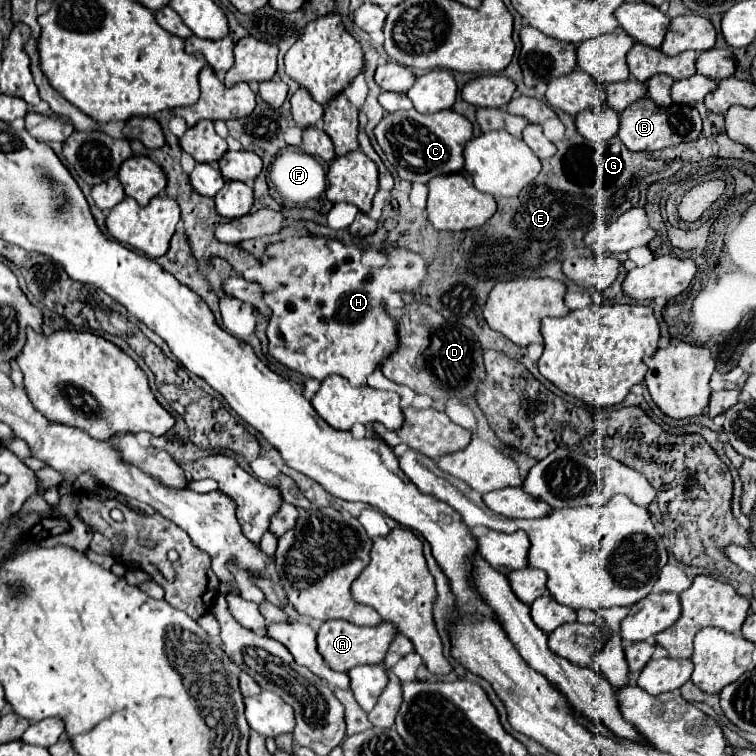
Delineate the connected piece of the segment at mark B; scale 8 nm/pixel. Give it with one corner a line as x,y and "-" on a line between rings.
644,96
620,114
618,138
624,142
628,150
654,152
654,150
662,150
672,144
692,142
700,136
700,130
702,130
702,122
700,122
700,114
696,108
686,106
686,104
672,104
668,108
660,108
648,96

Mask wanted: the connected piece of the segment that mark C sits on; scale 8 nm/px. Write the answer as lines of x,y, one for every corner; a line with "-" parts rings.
400,110
386,114
374,128
374,136
386,154
386,160
394,166
398,176
408,182
426,184
440,174
454,174
464,168
464,144
472,138
472,124
454,110
442,110
436,114
420,114
418,110

